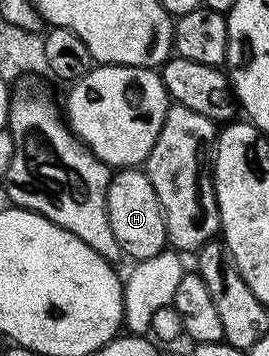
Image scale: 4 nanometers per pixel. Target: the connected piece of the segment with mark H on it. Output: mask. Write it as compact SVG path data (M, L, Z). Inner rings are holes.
M119 169L112 174L111 183L107 186L107 212L109 225L113 225L113 233L124 256L132 255L132 260L138 261L155 257L168 246L161 201L157 201L157 192L146 170Z

